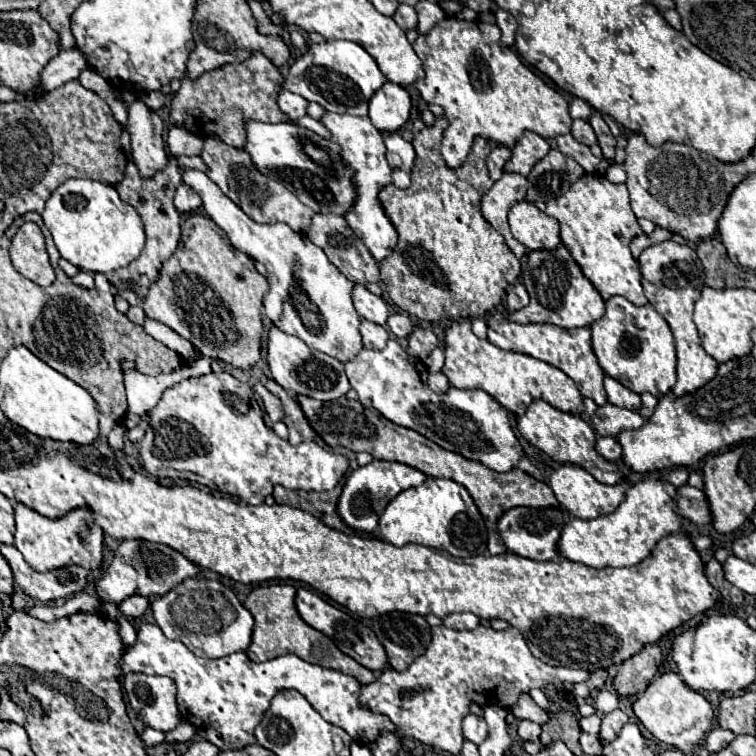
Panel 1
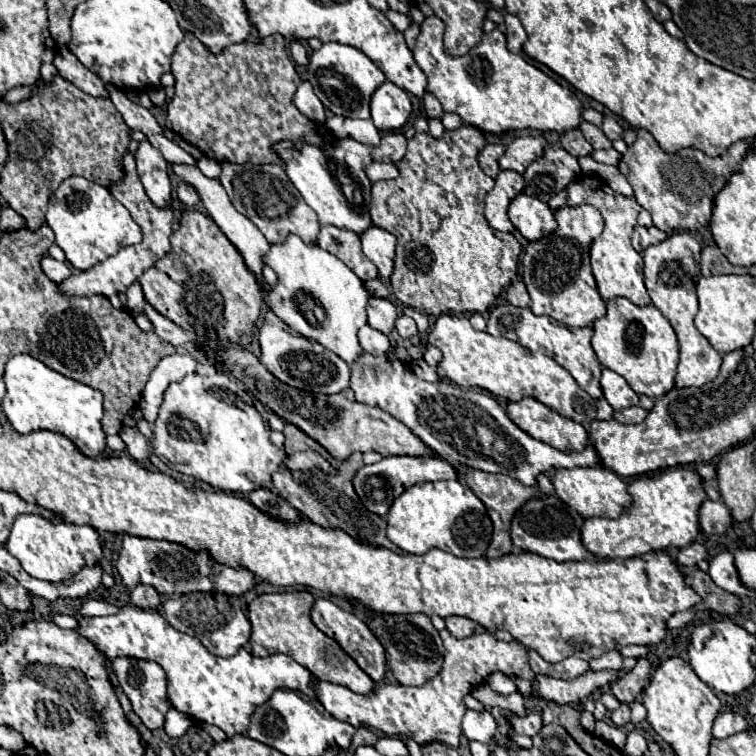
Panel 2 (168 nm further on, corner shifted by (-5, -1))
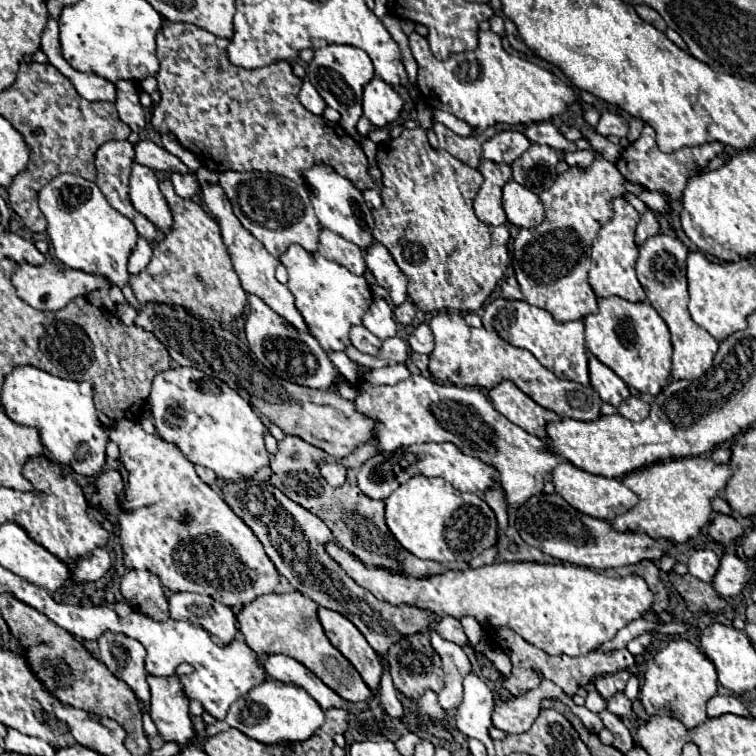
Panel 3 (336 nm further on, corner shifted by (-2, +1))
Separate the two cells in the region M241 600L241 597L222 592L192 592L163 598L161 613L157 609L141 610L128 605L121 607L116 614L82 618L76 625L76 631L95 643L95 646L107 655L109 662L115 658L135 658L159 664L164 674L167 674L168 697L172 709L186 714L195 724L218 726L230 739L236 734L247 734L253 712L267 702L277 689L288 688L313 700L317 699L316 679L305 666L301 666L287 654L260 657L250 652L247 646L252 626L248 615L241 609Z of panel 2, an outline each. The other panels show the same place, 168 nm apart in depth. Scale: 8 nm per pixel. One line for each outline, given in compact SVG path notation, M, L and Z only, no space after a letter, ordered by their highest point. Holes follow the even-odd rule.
M192 592L163 598L162 616L178 632L195 636L211 654L229 658L243 647L249 646L251 622L241 609L241 597L222 592Z
M128 605L121 607L116 614L82 618L76 625L76 631L87 637L88 641L95 643L95 646L107 655L109 662L115 660L115 658L135 658L146 659L148 662L159 664L163 668L164 674L167 674L168 697L172 709L177 709L178 712L186 714L195 724L203 725L207 723L218 726L225 732L228 739L233 738L236 734L247 734L253 712L258 706L267 702L268 698L271 698L271 695L277 689L288 688L294 692L305 694L313 700L317 699L316 679L313 674L287 654L278 653L260 657L254 656L249 648L243 647L229 658L215 656L195 636L183 634L183 632L178 632L175 628L172 628L157 609L141 610L136 606Z

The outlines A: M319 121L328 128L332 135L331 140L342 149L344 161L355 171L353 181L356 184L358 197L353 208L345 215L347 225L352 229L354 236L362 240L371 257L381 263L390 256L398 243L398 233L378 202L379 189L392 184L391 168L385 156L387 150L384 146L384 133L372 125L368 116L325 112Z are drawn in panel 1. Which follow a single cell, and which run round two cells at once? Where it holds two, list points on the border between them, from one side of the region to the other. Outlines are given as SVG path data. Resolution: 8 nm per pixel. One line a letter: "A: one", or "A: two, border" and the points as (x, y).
A: one

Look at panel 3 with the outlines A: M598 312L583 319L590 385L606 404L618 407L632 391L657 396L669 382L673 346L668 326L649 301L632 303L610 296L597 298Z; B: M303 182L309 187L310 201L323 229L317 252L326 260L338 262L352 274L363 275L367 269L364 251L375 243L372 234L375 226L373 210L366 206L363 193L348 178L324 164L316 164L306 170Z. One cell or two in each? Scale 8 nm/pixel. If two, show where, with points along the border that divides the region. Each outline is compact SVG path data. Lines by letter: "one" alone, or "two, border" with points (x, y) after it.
A: two, border (587, 351), (593, 353), (607, 365), (632, 390)
B: two, border (323, 229), (325, 227), (341, 235), (355, 243), (363, 251)

